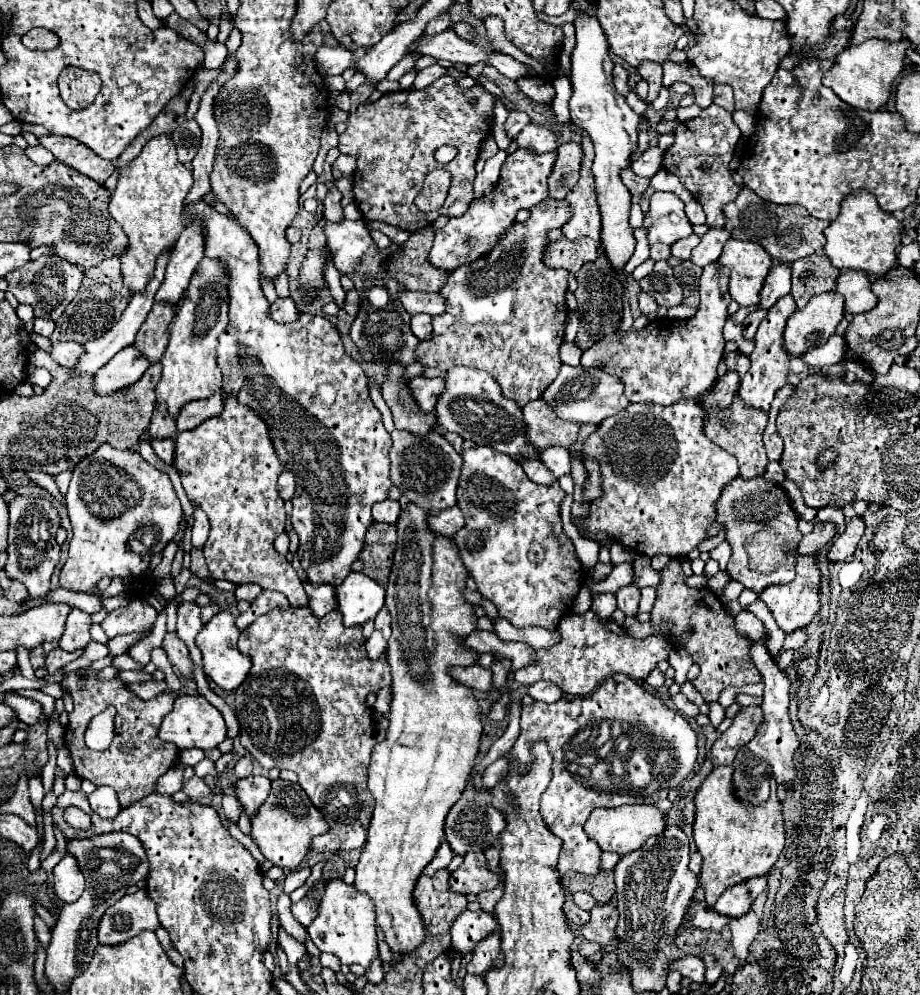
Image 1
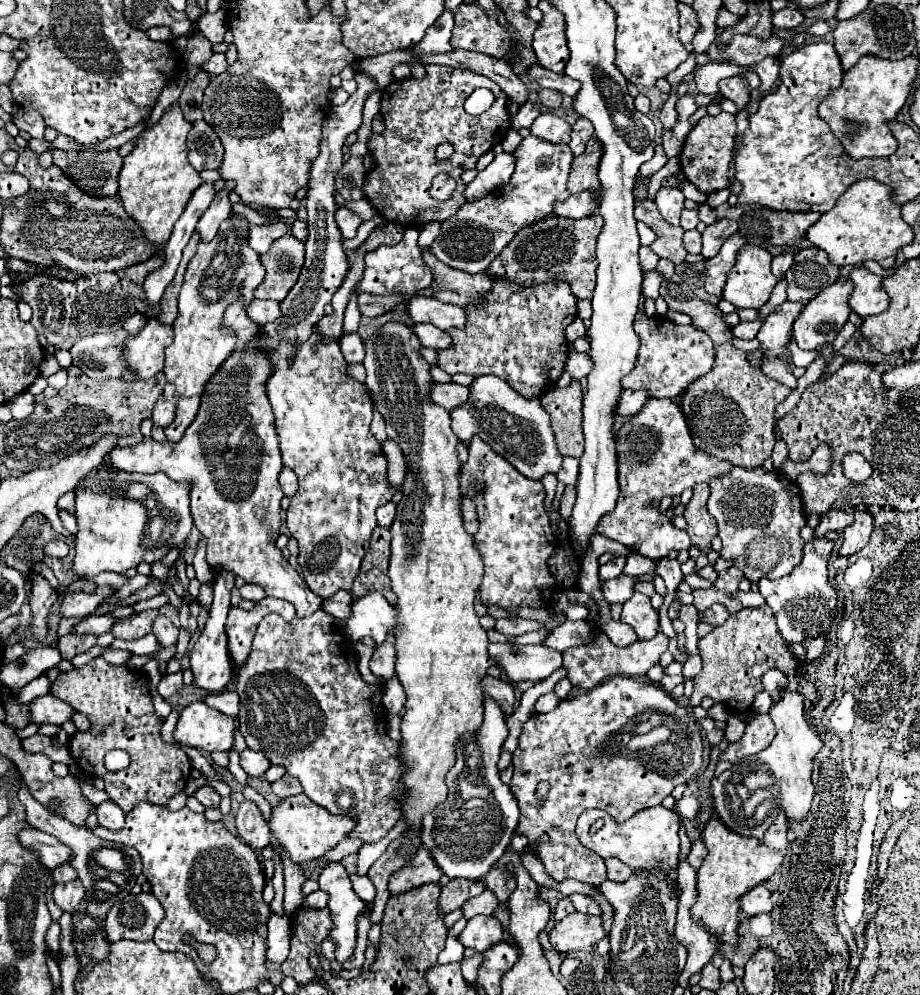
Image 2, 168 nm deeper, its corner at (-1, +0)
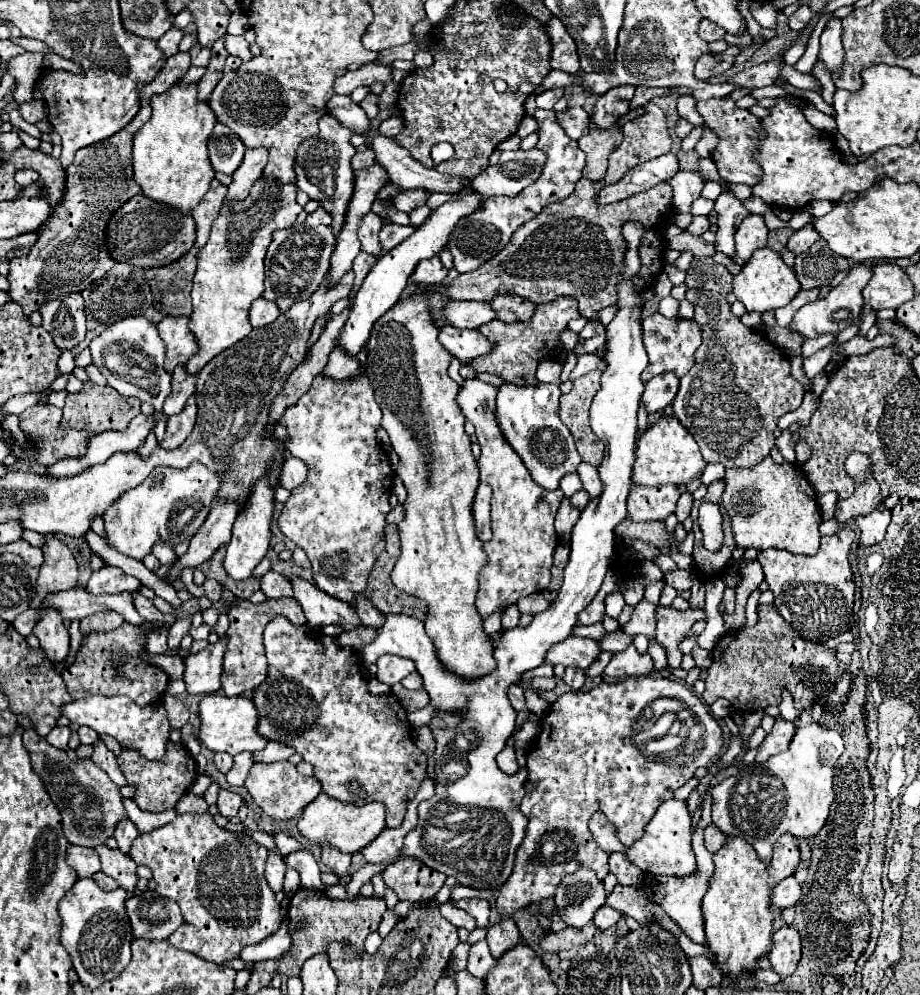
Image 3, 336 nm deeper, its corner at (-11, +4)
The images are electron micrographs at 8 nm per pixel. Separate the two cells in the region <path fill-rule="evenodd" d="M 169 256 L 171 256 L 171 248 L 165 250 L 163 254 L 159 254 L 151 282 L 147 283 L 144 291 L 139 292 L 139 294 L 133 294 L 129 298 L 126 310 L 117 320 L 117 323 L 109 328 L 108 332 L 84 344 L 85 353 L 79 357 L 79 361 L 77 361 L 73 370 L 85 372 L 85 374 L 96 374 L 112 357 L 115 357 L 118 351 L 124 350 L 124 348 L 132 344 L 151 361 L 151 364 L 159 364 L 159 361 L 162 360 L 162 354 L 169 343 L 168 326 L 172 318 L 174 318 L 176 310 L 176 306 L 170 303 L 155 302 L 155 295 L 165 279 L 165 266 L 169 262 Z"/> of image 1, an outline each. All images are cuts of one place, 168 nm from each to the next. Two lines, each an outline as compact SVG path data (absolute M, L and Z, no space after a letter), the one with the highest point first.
M171 248L165 250L163 254L159 254L151 282L147 283L147 287L144 288L144 291L139 292L139 294L133 294L131 298L129 298L126 310L124 310L120 319L117 320L117 323L109 328L108 332L84 344L85 353L79 357L79 361L77 361L73 370L76 370L76 372L85 372L85 374L96 374L112 357L115 357L118 351L124 350L124 348L134 344L137 331L140 330L142 324L146 322L146 318L150 314L150 310L152 310L153 303L155 303L155 295L165 279L165 266L169 262L169 256L171 256Z
M167 302L153 303L152 310L142 324L134 342L151 364L159 364L162 354L169 343L168 326L174 318L176 306Z

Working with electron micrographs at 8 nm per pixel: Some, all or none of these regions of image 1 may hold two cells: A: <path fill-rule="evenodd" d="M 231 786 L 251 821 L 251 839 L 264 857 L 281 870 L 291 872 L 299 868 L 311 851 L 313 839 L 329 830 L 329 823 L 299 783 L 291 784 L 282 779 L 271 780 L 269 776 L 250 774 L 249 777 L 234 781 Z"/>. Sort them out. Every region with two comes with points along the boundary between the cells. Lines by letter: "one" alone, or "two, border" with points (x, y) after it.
A: two, border (271, 780), (269, 792), (251, 821)

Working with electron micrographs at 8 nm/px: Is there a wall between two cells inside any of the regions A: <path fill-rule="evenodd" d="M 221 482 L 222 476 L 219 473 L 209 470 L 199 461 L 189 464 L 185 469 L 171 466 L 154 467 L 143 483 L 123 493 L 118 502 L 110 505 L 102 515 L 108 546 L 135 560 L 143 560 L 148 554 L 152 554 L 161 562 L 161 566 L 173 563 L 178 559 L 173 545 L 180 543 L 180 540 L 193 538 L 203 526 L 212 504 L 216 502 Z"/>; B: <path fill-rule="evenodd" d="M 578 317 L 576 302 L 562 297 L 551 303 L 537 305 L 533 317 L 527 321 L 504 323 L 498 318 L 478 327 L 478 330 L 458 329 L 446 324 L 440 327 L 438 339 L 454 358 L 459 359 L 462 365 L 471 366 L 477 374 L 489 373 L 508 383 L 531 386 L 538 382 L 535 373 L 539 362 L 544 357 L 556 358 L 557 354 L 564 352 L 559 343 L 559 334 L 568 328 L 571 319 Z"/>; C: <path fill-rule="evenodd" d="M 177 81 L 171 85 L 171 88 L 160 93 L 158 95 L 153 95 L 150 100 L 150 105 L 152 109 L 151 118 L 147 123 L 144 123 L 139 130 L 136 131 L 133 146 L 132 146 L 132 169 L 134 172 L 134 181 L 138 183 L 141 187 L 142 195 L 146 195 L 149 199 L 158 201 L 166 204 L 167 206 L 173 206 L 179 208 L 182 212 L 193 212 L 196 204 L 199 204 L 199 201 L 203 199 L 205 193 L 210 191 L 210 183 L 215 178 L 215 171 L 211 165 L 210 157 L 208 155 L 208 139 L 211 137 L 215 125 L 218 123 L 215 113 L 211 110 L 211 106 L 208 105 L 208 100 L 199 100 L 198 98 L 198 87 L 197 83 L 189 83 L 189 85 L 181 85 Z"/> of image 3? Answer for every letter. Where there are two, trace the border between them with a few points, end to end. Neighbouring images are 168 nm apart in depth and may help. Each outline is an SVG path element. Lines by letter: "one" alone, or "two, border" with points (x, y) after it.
A: two, border (172, 546), (167, 541), (160, 539), (152, 546), (152, 553)
B: two, border (478, 329), (493, 346), (488, 352), (473, 358), (467, 363)
C: one

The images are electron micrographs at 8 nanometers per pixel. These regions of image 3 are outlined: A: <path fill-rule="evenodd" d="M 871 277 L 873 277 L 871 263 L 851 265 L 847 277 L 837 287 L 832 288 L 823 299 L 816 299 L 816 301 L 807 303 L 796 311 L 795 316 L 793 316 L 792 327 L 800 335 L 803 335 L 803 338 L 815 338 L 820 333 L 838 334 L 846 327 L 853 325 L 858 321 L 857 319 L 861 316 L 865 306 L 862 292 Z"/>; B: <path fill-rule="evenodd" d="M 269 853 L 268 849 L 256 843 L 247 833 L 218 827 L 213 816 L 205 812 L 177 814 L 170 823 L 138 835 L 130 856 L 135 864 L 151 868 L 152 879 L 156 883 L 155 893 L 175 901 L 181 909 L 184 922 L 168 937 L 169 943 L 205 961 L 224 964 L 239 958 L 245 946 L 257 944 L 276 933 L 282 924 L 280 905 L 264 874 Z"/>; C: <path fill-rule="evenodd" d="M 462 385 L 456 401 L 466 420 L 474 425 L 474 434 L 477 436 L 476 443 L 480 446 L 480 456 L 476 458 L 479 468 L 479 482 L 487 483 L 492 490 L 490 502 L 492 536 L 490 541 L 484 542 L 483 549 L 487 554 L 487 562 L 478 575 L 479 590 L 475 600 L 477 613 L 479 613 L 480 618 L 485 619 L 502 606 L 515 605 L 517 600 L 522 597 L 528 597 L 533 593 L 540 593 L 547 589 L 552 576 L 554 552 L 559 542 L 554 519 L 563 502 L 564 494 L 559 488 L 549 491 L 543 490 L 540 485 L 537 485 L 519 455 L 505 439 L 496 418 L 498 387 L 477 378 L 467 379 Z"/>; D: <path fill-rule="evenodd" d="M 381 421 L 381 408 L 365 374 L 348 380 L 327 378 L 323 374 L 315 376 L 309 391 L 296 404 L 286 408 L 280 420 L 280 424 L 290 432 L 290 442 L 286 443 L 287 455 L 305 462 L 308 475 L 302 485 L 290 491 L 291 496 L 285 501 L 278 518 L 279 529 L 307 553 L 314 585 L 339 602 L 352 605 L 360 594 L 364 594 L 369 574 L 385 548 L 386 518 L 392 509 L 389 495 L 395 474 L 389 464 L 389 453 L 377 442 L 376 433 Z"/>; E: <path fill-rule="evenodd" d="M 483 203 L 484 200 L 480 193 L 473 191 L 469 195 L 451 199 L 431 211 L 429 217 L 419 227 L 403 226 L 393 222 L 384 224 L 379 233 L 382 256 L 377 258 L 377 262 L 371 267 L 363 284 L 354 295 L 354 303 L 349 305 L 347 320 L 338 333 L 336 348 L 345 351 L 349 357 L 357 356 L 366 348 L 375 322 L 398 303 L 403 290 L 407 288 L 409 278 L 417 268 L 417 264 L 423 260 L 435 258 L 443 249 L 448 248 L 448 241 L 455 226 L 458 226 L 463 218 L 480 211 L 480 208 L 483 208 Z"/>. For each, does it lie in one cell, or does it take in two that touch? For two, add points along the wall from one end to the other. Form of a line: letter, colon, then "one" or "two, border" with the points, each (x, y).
A: one
B: one
C: one
D: one
E: two, border (416, 227), (408, 236), (382, 254)

